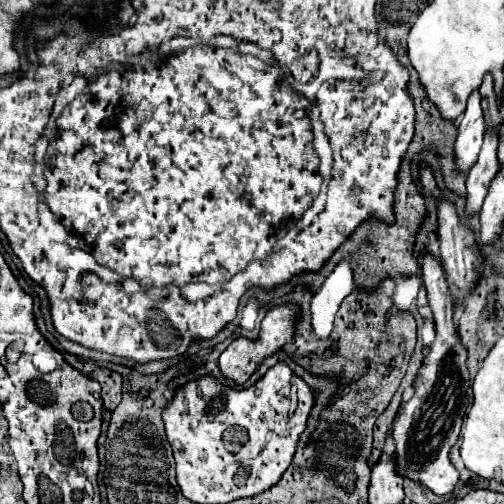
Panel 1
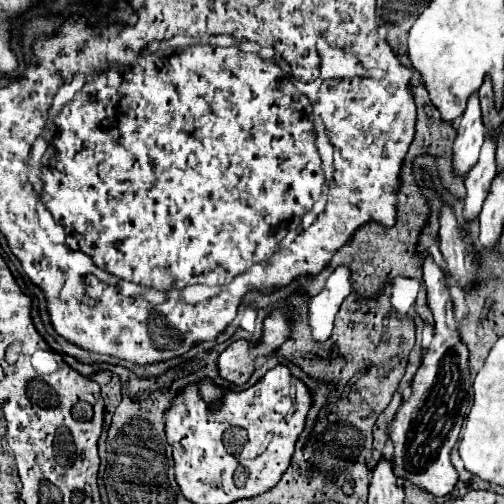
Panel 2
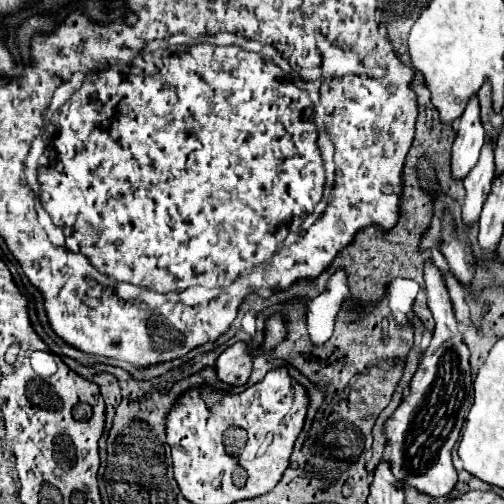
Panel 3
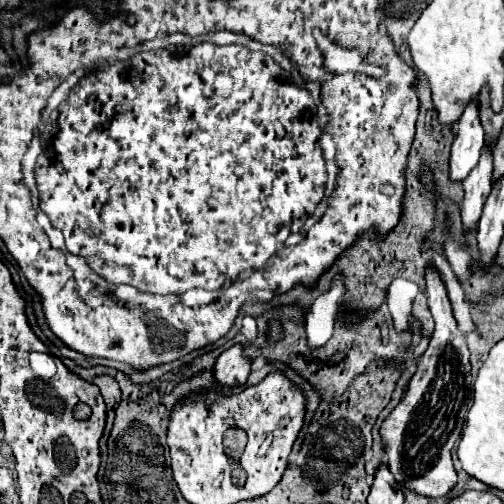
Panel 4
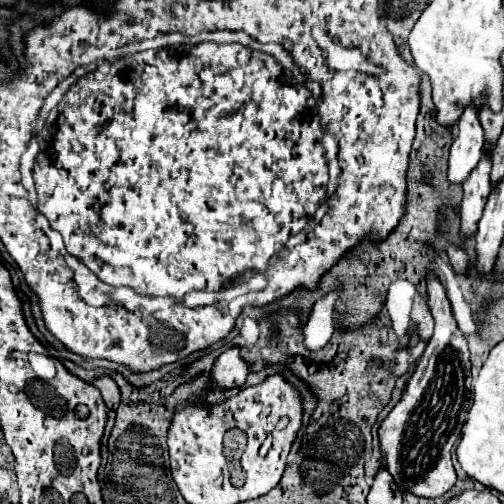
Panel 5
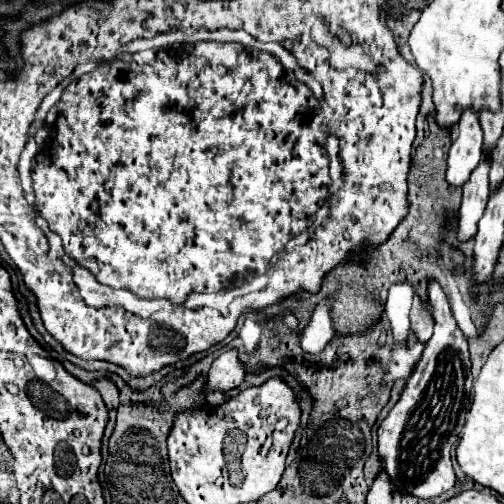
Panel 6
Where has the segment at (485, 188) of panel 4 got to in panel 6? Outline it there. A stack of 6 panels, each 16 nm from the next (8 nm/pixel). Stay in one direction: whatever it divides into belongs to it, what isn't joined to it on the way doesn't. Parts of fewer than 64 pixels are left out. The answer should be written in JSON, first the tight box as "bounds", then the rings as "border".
{"bounds":[458,156,490,242],"border":[[[484,156],[472,176],[468,178],[468,184],[462,186],[462,204],[460,204],[460,228],[458,228],[458,240],[466,242],[476,234],[478,220],[482,218],[482,212],[486,208],[488,196],[490,196],[490,184],[488,184],[488,168],[490,158]]]}

